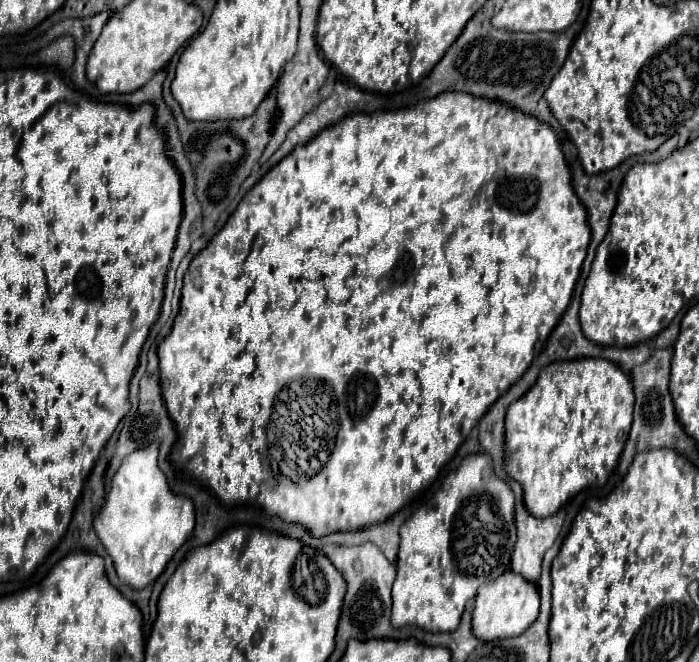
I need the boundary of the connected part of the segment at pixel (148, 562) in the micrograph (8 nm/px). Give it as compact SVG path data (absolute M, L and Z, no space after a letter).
M152 443L124 459L112 479L112 489L94 519L94 529L114 561L122 583L144 589L164 571L172 555L184 545L194 529L194 503L170 491L158 467L158 443Z

